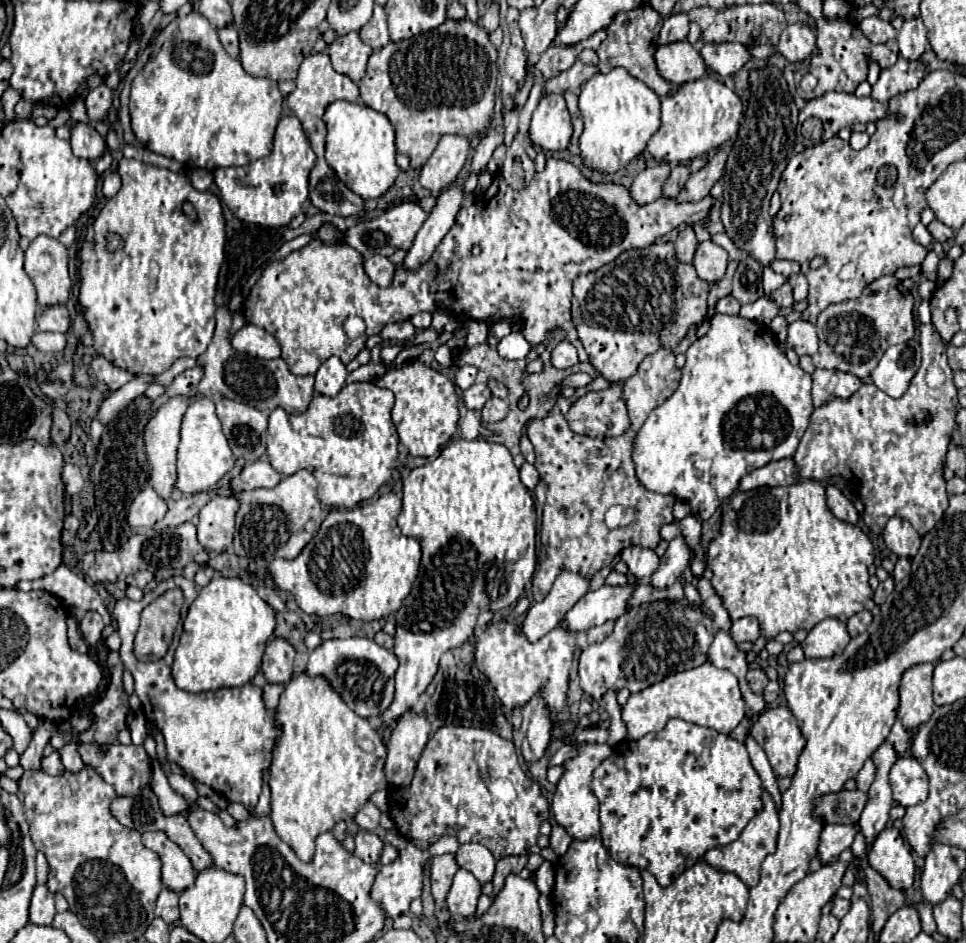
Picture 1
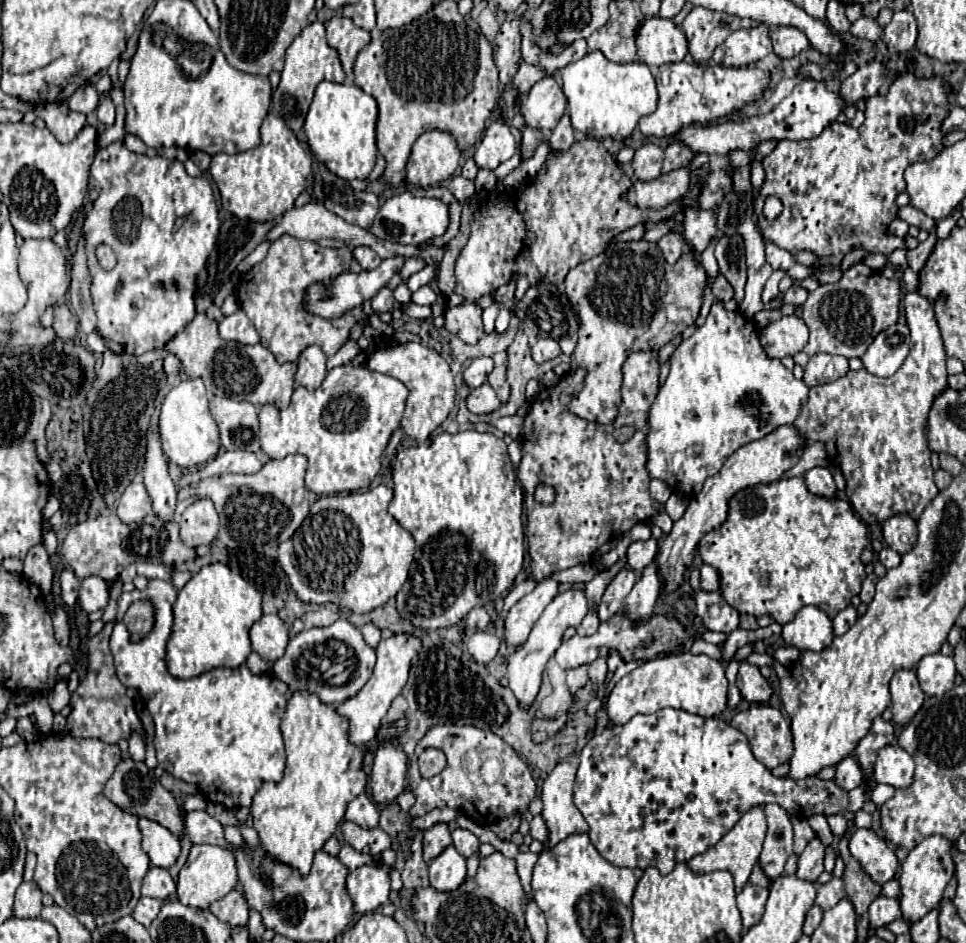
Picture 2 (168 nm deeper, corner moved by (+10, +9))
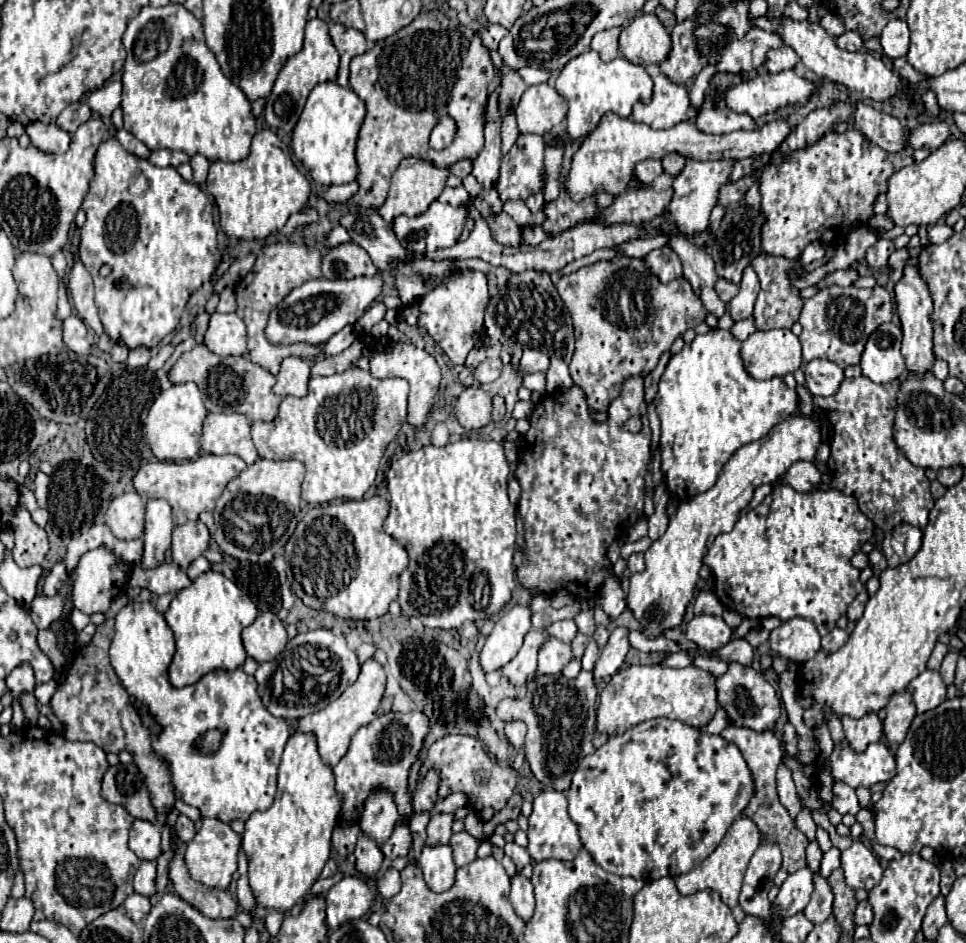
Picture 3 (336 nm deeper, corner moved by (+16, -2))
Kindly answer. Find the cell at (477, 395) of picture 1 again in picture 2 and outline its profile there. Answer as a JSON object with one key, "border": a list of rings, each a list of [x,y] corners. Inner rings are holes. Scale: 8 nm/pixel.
{"border":[[[482,357],[482,359],[474,359],[466,369],[464,369],[464,383],[470,389],[476,389],[480,385],[486,383],[488,373],[494,369],[494,361],[490,357]]]}

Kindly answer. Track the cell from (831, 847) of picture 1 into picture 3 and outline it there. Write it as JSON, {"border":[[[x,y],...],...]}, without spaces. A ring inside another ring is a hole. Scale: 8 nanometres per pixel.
{"border":[[[800,868],[798,872],[790,874],[784,880],[784,884],[780,886],[780,892],[774,900],[778,916],[788,918],[788,916],[802,912],[806,908],[806,904],[810,902],[812,890],[814,890],[814,886],[812,886],[810,868]]]}

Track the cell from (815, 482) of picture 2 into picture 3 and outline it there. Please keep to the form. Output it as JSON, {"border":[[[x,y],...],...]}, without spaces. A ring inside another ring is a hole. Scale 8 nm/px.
{"border":[[[800,460],[788,468],[788,472],[784,474],[784,482],[798,492],[812,492],[820,484],[820,470],[814,462]]]}

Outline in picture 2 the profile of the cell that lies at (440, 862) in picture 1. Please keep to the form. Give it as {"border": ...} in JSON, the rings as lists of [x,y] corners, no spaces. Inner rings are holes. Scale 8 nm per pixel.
{"border":[[[446,823],[434,825],[432,829],[428,829],[424,833],[424,861],[430,863],[430,859],[436,859],[438,855],[442,855],[442,851],[452,843],[450,839],[450,831]]]}

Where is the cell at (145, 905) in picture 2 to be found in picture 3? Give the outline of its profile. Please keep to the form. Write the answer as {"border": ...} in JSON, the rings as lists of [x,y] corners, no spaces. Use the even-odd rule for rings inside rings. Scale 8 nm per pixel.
{"border":[[[130,894],[124,900],[124,912],[136,922],[140,924],[144,920],[144,916],[150,912],[150,898],[144,898],[142,894]]]}

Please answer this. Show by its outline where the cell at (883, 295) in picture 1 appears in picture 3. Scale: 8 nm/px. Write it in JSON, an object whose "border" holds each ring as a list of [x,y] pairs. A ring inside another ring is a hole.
{"border":[[[828,286],[822,288],[816,296],[808,298],[802,314],[802,360],[804,364],[814,358],[826,358],[836,362],[840,368],[848,368],[854,364],[860,364],[860,354],[864,350],[864,344],[868,336],[882,324],[892,320],[892,296],[882,288],[856,288],[856,286]]]}

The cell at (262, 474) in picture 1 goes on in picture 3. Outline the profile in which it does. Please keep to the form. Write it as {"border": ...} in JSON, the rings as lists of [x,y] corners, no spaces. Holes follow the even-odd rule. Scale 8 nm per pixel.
{"border":[[[204,454],[188,462],[148,462],[140,466],[140,470],[134,474],[134,488],[140,496],[146,500],[150,498],[164,498],[172,508],[172,518],[176,524],[184,524],[188,520],[196,520],[200,512],[212,512],[216,500],[220,498],[224,486],[238,476],[246,468],[246,462],[236,454]]]}

